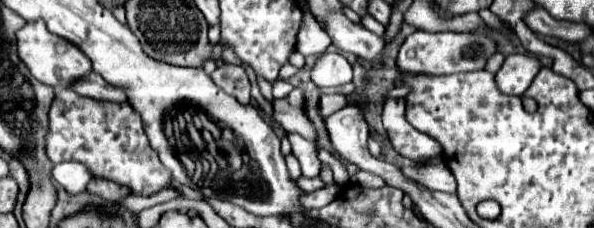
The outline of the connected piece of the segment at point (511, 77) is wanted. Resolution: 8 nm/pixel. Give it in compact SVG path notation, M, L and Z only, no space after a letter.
M522 53L508 55L502 69L496 73L496 83L498 87L502 87L502 93L506 95L522 95L540 69L542 63L538 57Z

